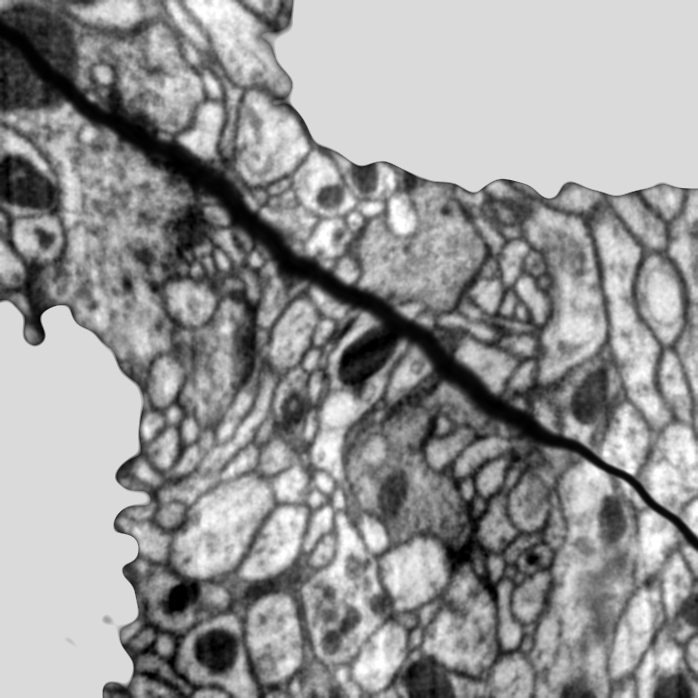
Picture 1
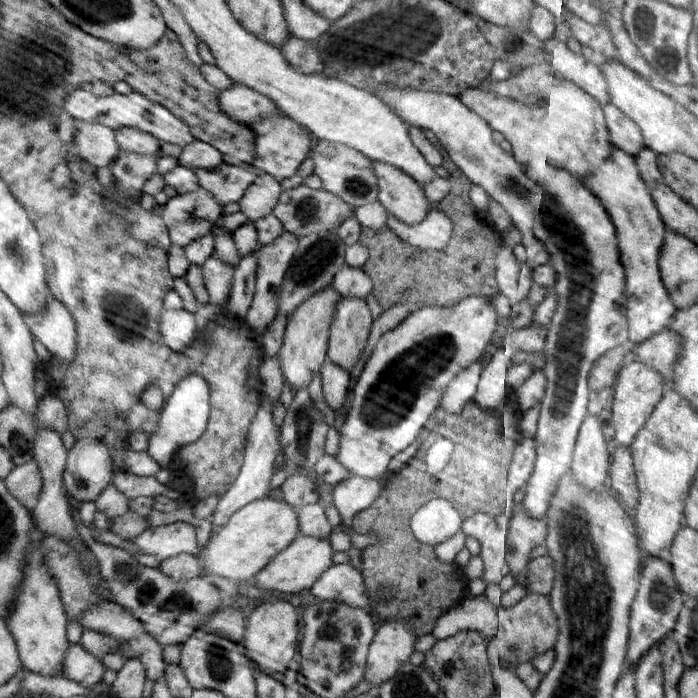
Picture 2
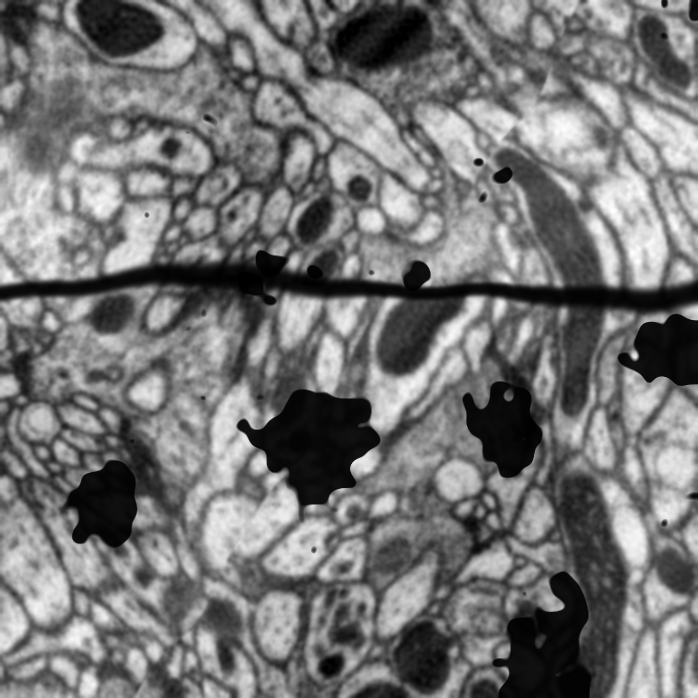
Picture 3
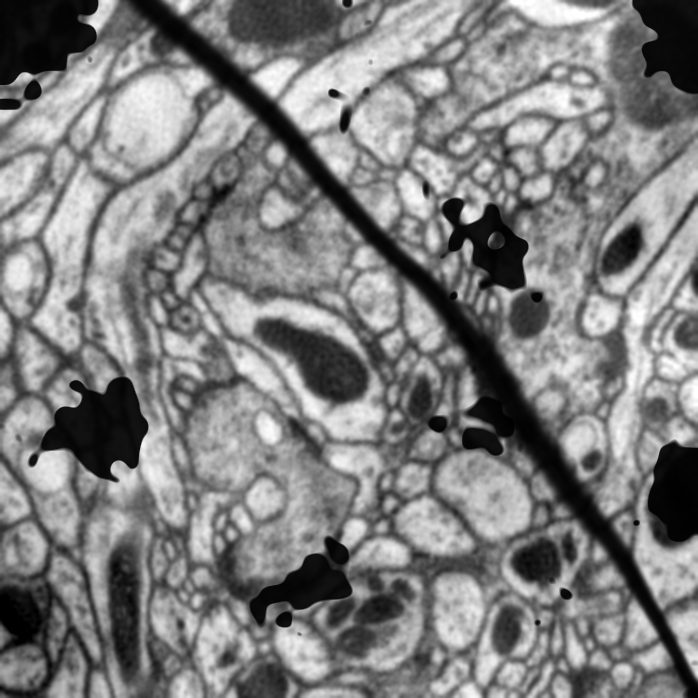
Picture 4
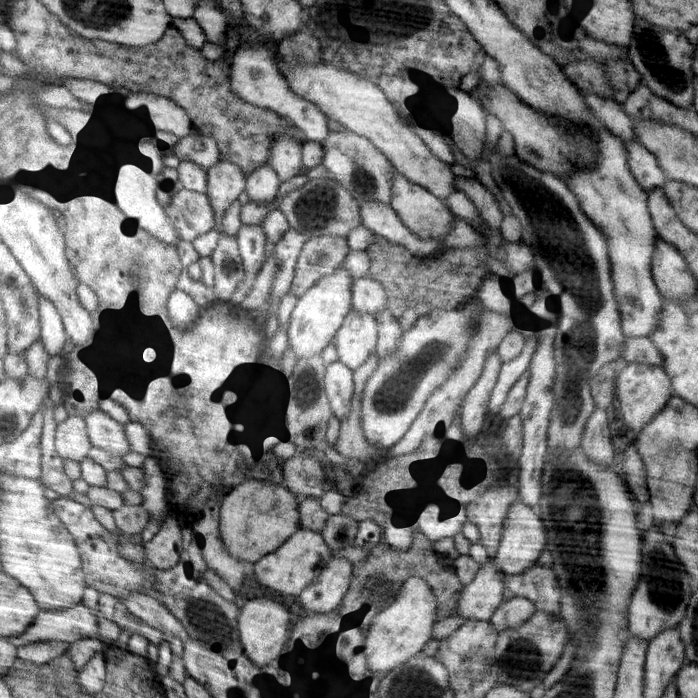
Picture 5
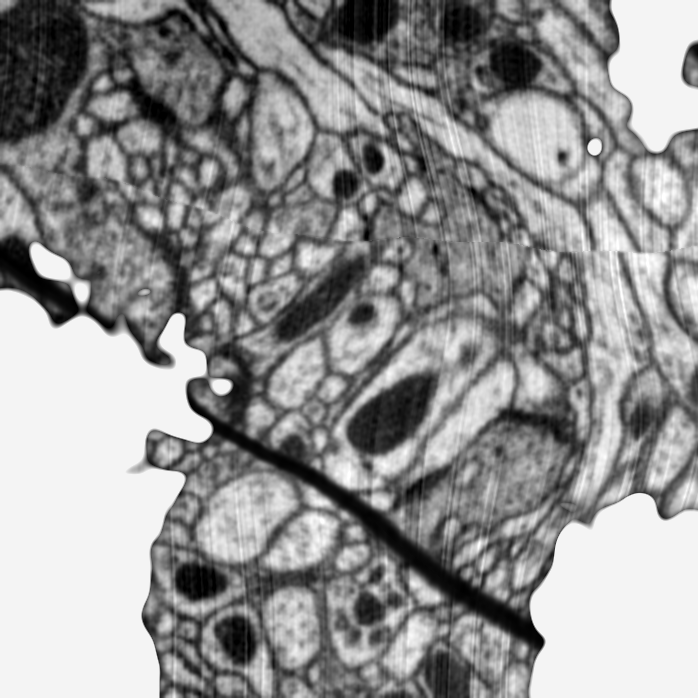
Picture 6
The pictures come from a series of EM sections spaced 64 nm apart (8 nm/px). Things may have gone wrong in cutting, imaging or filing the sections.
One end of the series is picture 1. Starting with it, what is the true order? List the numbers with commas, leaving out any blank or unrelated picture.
1, 6, 4, 2, 3, 5

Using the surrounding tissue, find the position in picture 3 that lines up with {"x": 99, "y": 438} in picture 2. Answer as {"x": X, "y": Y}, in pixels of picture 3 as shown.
{"x": 50, "y": 400}

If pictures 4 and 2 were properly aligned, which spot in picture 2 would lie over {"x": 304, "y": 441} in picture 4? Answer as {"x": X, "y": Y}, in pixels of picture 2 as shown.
{"x": 407, "y": 468}

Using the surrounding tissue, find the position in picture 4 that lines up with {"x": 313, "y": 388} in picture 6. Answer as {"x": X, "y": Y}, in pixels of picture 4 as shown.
{"x": 413, "y": 337}

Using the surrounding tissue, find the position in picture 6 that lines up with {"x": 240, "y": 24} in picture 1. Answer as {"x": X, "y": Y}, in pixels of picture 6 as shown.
{"x": 250, "y": 2}

